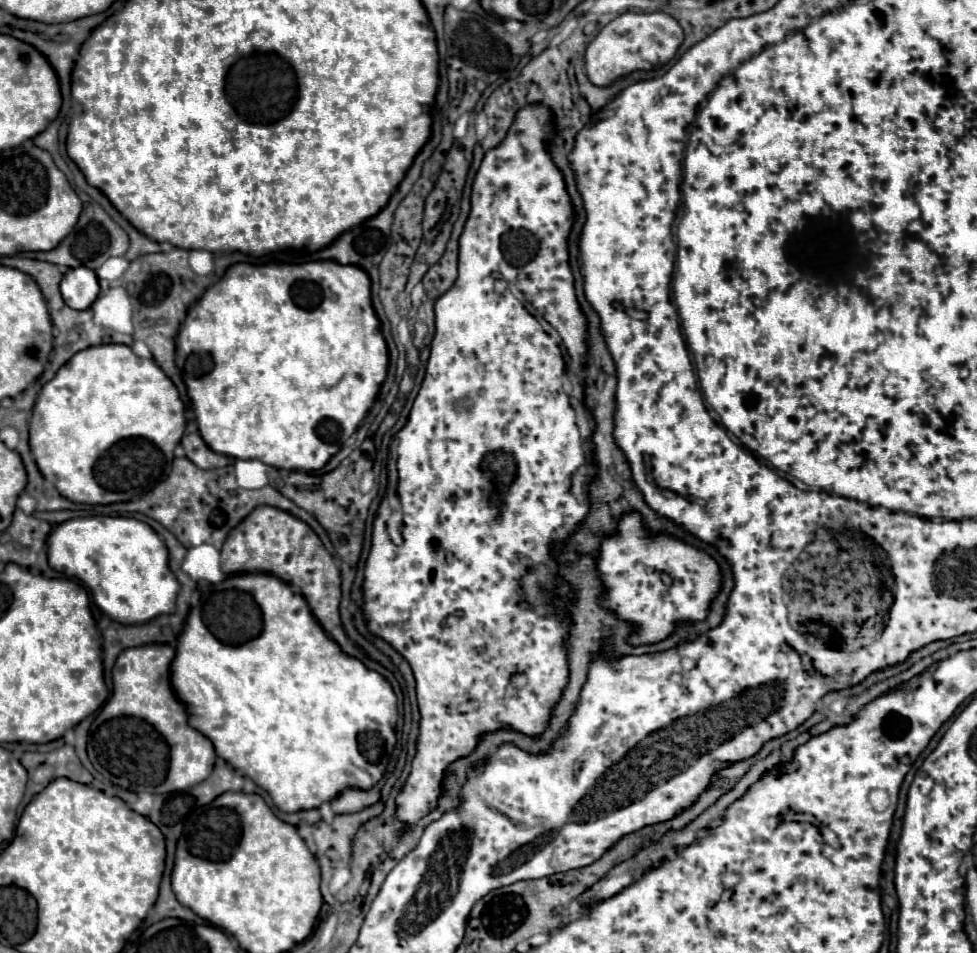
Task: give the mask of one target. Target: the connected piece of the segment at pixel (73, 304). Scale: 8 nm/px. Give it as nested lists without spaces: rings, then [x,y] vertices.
[[[85,266],[71,268],[61,280],[61,296],[65,304],[75,310],[87,310],[99,296],[97,274]]]

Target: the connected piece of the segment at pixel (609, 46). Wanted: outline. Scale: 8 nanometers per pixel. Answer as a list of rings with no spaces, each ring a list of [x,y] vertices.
[[[625,12],[611,20],[587,46],[585,69],[589,80],[596,86],[607,86],[615,78],[639,68],[653,68],[669,62],[683,42],[683,28],[665,12]]]

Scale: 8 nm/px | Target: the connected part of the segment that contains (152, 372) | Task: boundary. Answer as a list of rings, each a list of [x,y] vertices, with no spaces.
[[[101,344],[101,346],[91,346],[85,348],[81,352],[77,352],[63,368],[59,368],[59,372],[41,388],[37,402],[33,406],[33,416],[31,416],[31,424],[29,424],[29,446],[31,452],[35,456],[35,462],[41,470],[41,474],[45,476],[45,480],[49,480],[61,496],[65,496],[67,500],[73,502],[81,502],[81,504],[113,504],[113,502],[129,502],[135,498],[141,498],[143,494],[151,492],[171,470],[171,462],[173,462],[173,450],[179,444],[181,436],[185,430],[185,416],[183,416],[183,402],[179,398],[179,392],[175,388],[175,384],[163,374],[163,370],[149,358],[139,358],[129,346],[125,344]]]

